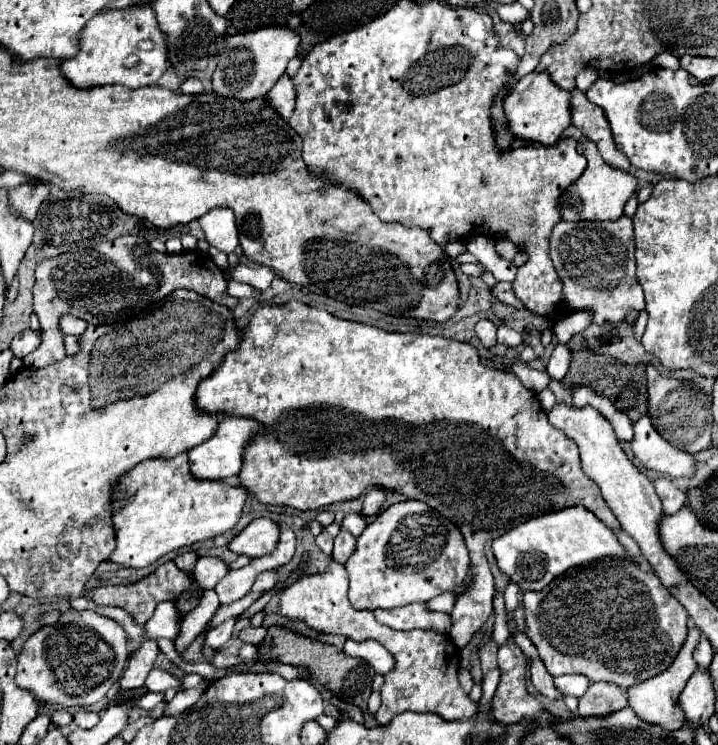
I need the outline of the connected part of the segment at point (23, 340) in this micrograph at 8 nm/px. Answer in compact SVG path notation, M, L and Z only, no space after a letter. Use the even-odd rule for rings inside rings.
M27 329L27 331L19 333L11 341L11 353L13 353L13 357L25 357L25 355L29 355L31 351L35 351L39 347L39 341L41 341L41 333L37 333L37 331Z

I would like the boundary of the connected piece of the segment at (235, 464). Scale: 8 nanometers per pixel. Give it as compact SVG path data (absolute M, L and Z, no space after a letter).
M221 415L217 431L203 441L201 445L193 447L189 451L189 471L199 481L219 481L231 475L237 475L243 463L243 449L247 445L247 439L251 439L255 433L263 433L263 425L259 421L251 421L249 417L235 417L235 415Z

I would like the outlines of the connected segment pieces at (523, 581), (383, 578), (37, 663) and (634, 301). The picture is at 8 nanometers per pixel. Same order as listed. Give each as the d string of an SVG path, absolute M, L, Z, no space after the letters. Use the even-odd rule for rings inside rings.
M567 507L521 523L493 541L493 555L501 573L519 585L521 591L539 591L569 567L583 565L605 555L627 557L613 531L591 515L589 509L581 507Z
M403 501L385 509L363 533L357 537L357 551L345 563L349 573L349 601L355 609L393 609L411 603L427 603L429 599L453 591L465 581L469 573L469 551L457 525L447 517L435 513L421 501Z
M65 611L53 625L41 627L35 635L27 639L23 645L21 655L17 657L17 685L21 689L27 689L35 695L37 701L43 703L55 703L63 709L73 707L89 707L105 697L109 687L121 677L125 663L129 659L129 647L127 647L127 633L125 629L109 617L99 615L97 611Z
M619 217L617 221L559 221L549 237L549 257L563 281L563 311L591 311L593 325L611 325L617 327L625 321L629 311L643 311L645 299L643 289L635 275L635 237L633 237L633 219Z

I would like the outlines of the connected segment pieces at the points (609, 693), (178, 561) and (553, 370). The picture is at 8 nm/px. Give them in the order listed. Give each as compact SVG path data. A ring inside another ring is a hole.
M591 683L589 691L579 699L579 717L607 717L627 707L627 693L617 685Z
M187 551L187 555L177 555L177 557L175 557L175 565L193 577L193 569L195 569L197 557L199 557L199 555L197 555L195 551Z
M557 345L555 351L553 351L553 355L551 355L551 359L549 359L547 373L549 373L553 379L561 381L561 379L567 375L567 371L569 371L569 359L571 359L569 349L567 349L565 345Z

